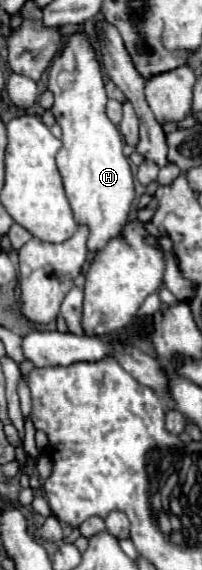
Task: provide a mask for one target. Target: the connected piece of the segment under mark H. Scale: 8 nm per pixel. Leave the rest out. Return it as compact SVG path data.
M69 35L63 51L53 59L49 71L49 91L55 95L51 113L63 129L63 147L57 153L57 167L75 221L89 229L87 249L99 253L113 237L121 237L129 223L135 201L135 181L129 159L123 155L119 129L105 115L105 85L101 65L95 59L89 37Z

